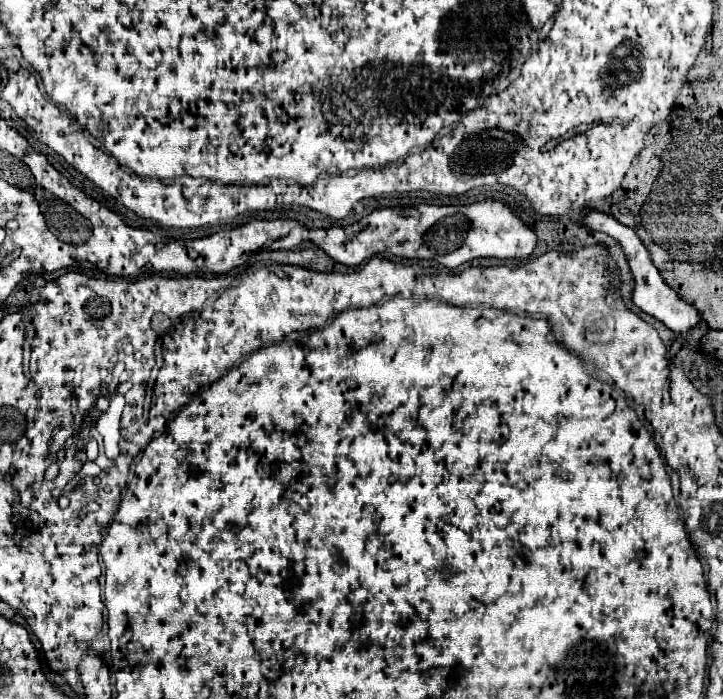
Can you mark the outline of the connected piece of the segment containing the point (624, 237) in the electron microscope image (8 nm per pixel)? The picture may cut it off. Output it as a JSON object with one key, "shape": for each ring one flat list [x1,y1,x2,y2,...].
{"shape":[[586,211,586,217,582,221,582,225,586,225,588,229,594,229,594,231,602,231,602,233,608,233,610,237,614,237,622,249,626,251,626,257,628,257,628,263,630,263,630,269,634,273,634,303,648,315,656,317,658,321,662,321,668,329,672,329,674,333,686,333,690,329,694,329,698,323,700,323,700,313,690,305,686,303,666,281,664,277,660,275,660,271,654,267,652,263,652,257,646,249,646,245,640,241,640,237,634,233,634,229,618,223,612,215,606,215,606,213,600,213,600,211]]}

